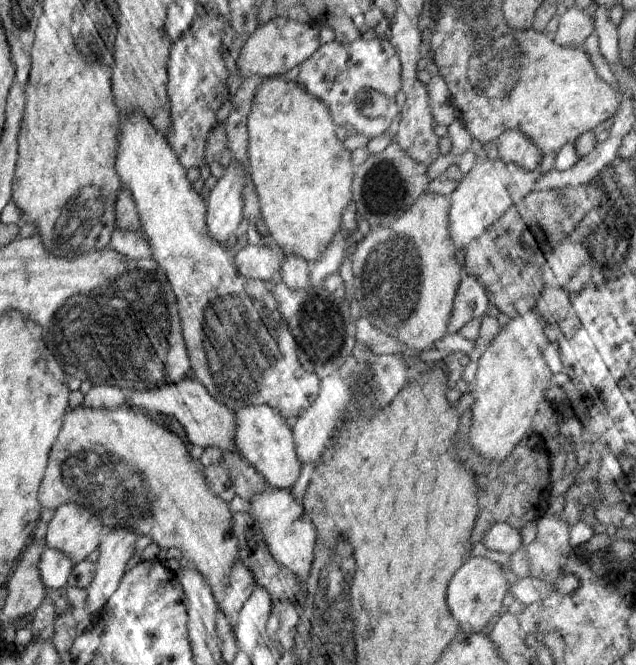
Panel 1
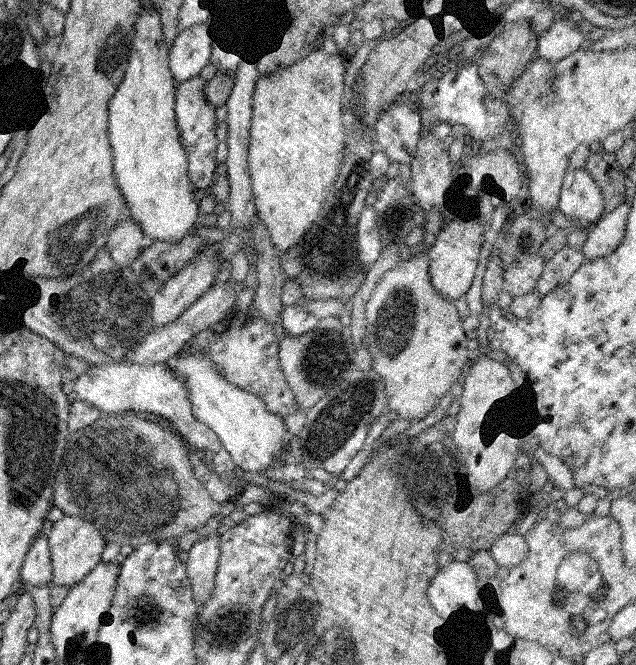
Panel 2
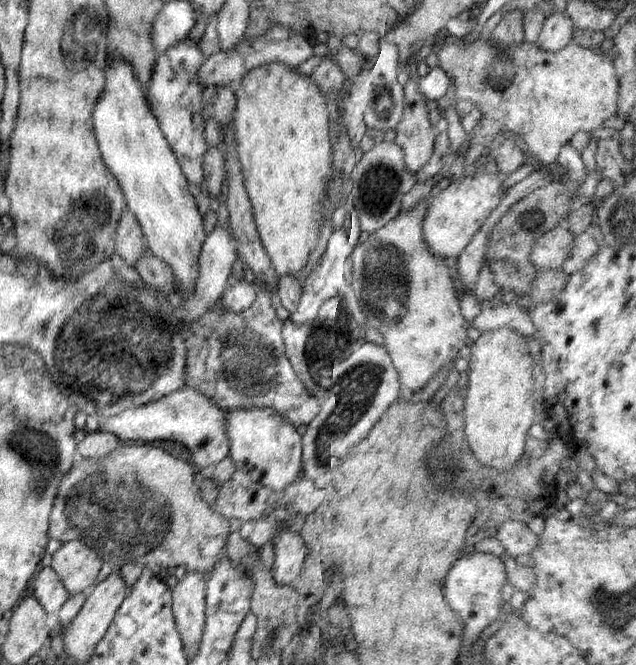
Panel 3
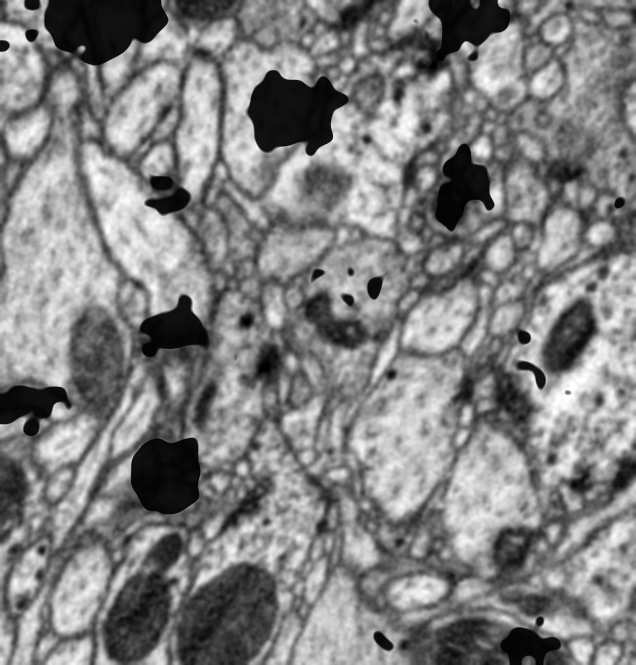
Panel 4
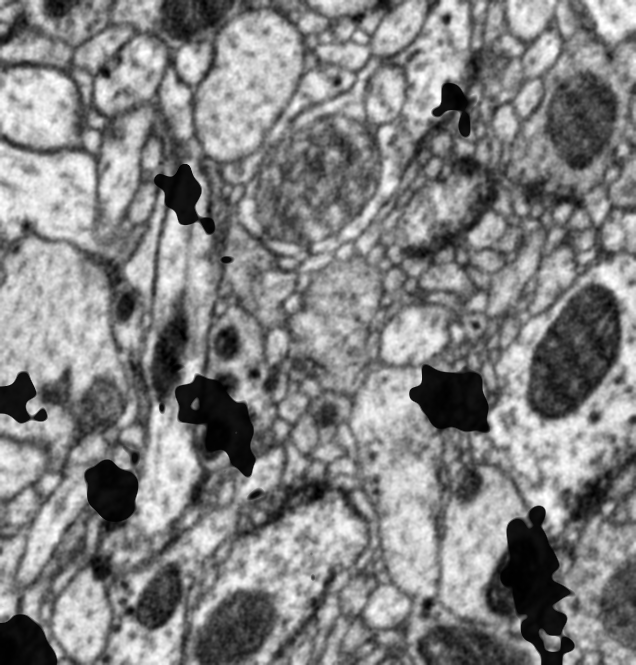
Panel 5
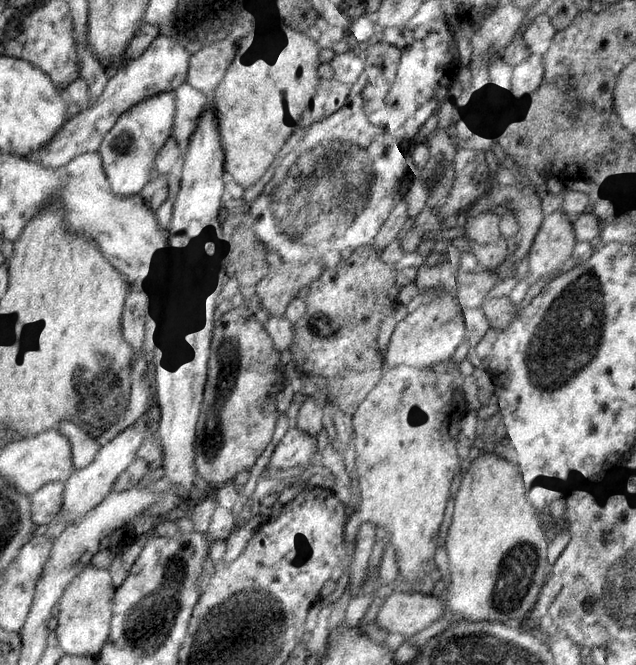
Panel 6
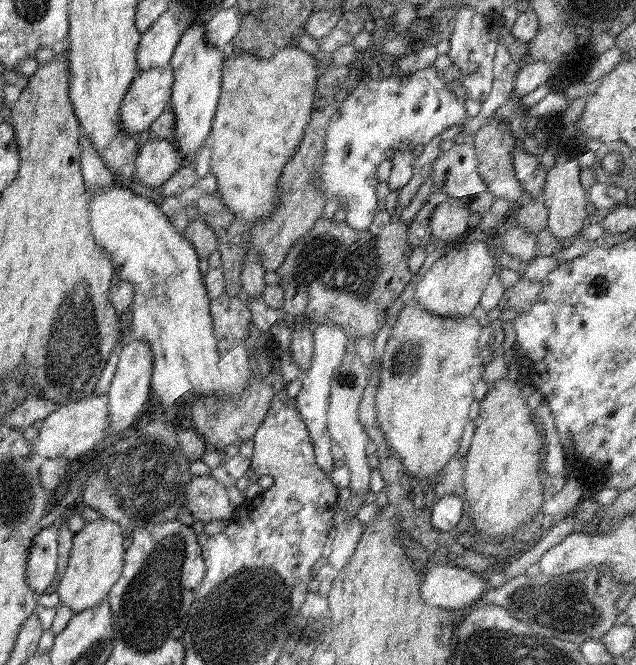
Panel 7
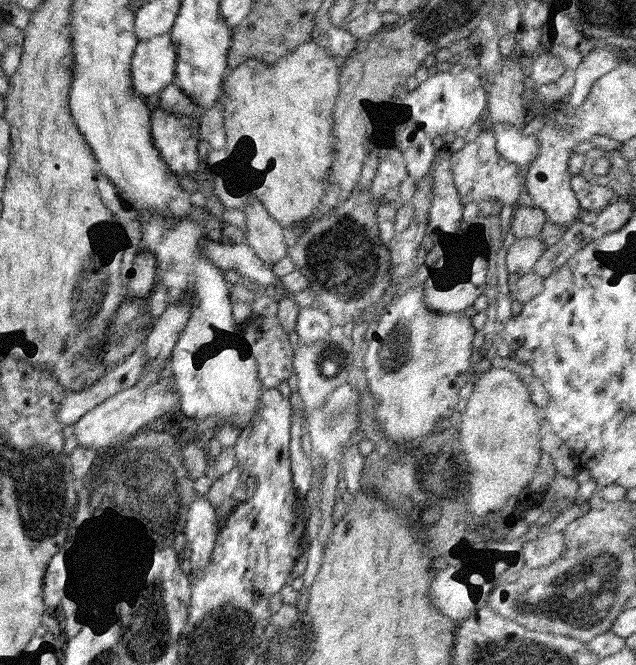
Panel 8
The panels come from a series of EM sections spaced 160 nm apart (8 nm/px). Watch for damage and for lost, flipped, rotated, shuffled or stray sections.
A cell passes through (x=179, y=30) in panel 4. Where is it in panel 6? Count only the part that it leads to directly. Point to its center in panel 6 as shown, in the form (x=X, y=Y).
(x=165, y=66)

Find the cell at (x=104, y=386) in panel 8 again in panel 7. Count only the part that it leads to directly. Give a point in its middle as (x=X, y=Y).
(x=33, y=409)

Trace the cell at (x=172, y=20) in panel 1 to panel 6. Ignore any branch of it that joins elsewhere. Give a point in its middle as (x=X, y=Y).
(x=129, y=151)

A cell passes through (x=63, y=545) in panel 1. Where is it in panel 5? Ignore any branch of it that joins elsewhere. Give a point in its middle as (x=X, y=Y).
(x=82, y=621)

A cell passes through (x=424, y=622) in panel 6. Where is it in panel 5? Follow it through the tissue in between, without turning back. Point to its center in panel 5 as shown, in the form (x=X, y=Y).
(x=388, y=608)

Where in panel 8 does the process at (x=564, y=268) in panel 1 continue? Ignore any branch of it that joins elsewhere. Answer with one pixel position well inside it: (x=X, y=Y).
(x=524, y=255)

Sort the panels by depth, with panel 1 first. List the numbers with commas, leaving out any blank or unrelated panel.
1, 3, 2, 8, 7, 4, 6, 5

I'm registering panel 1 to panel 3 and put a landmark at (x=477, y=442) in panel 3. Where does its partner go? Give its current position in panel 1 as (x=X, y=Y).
(x=472, y=454)

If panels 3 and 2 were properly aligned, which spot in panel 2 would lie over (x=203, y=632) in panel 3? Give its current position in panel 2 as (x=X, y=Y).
(x=218, y=612)

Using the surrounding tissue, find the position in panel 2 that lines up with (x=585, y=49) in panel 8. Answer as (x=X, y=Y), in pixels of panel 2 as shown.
(x=592, y=30)

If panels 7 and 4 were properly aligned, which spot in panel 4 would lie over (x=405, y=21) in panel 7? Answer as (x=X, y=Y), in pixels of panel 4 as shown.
(x=412, y=27)

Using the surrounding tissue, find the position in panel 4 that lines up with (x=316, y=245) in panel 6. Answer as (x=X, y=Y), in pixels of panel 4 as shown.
(x=317, y=240)

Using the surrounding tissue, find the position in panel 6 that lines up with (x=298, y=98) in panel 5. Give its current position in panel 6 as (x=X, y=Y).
(x=303, y=109)

